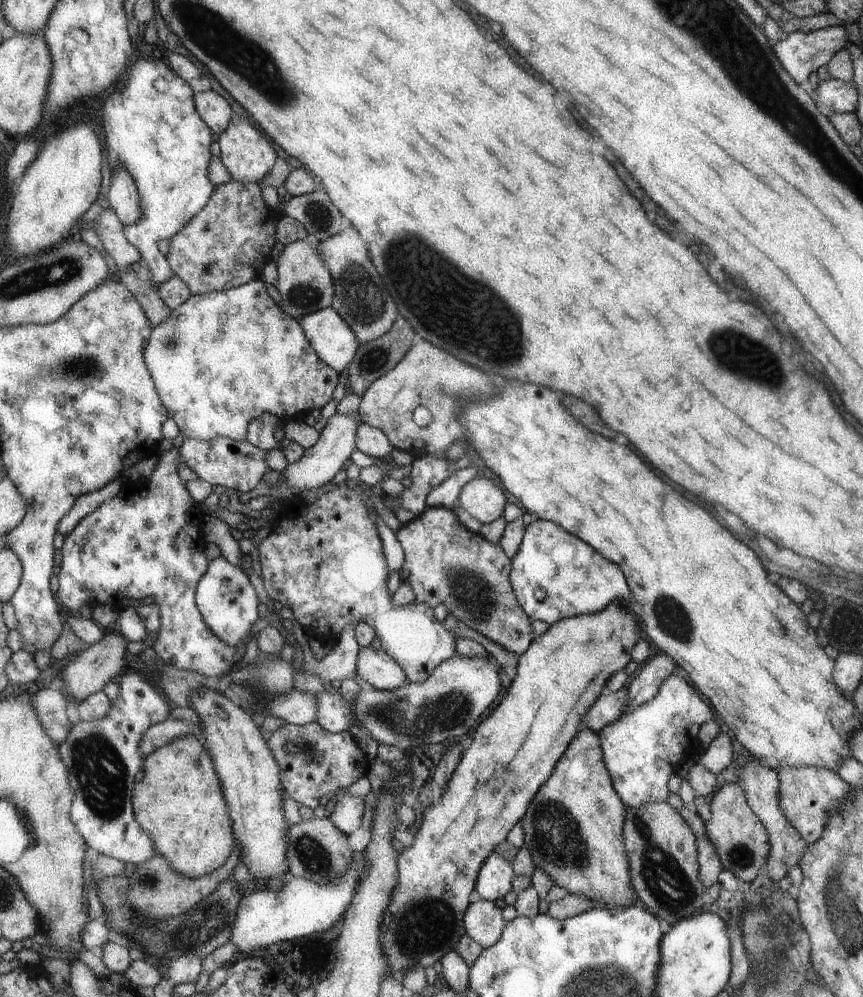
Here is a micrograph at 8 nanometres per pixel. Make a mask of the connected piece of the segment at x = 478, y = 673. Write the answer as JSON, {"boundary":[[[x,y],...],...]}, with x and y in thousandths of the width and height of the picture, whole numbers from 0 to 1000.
{"boundary":[[[530,657],[510,665],[488,685],[468,686],[450,692],[422,688],[413,698],[410,708],[403,706],[394,693],[370,694],[365,722],[380,734],[393,735],[406,733],[413,718],[439,746],[459,747],[474,757],[475,751],[487,746],[511,744],[517,747],[517,740],[531,740],[554,726],[554,720],[561,718],[582,692],[577,676],[577,667],[570,658],[542,660]]]}

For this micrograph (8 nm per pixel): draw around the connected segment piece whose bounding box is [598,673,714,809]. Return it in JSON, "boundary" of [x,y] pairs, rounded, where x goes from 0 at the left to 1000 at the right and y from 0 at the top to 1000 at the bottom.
{"boundary":[[[779,675],[765,686],[758,701],[742,706],[693,734],[713,793],[725,809],[740,811],[753,803],[772,803],[776,778],[787,772],[794,761],[809,759],[809,752],[813,750],[809,732],[827,716],[804,689],[798,682]]]}

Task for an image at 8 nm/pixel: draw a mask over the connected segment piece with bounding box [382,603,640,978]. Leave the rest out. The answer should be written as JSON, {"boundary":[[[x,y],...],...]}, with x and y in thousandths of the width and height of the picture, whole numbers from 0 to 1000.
{"boundary":[[[709,605],[709,608],[702,609],[698,613],[681,615],[674,617],[665,617],[654,619],[637,627],[637,630],[629,636],[621,639],[619,645],[612,649],[610,654],[603,657],[599,666],[599,677],[592,684],[591,692],[586,696],[586,700],[572,710],[572,714],[554,728],[552,736],[549,736],[549,744],[541,744],[541,748],[535,755],[533,764],[528,772],[523,776],[520,785],[516,793],[511,797],[505,798],[503,806],[496,810],[491,816],[491,822],[480,839],[480,845],[474,851],[469,851],[463,856],[462,861],[462,886],[459,888],[457,898],[453,899],[453,906],[450,908],[447,917],[444,919],[443,927],[443,946],[444,954],[447,956],[450,967],[453,967],[455,975],[460,980],[466,979],[470,974],[475,974],[484,969],[491,970],[505,967],[512,962],[519,954],[526,953],[532,949],[532,943],[540,937],[538,922],[541,911],[545,909],[546,898],[550,893],[550,887],[555,881],[555,875],[560,871],[568,858],[572,855],[575,849],[583,845],[589,839],[589,835],[596,830],[596,827],[603,823],[611,814],[616,802],[625,794],[625,790],[638,780],[640,773],[647,768],[648,762],[657,750],[660,748],[663,741],[672,733],[677,724],[677,718],[684,712],[691,701],[698,696],[700,689],[703,688],[705,681],[714,674],[723,672],[725,666],[731,663],[731,654],[736,646],[742,641],[742,635],[737,620],[732,614],[728,614],[728,610],[723,610],[720,606]]]}

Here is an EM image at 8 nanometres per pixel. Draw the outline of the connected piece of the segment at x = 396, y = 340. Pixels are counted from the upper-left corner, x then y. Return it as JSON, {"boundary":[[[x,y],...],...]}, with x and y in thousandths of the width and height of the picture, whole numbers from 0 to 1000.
{"boundary":[[[468,319],[458,321],[458,325],[459,329],[454,329],[454,333],[446,333],[415,348],[403,369],[403,393],[418,398],[438,378],[457,369],[477,349],[477,327]]]}

